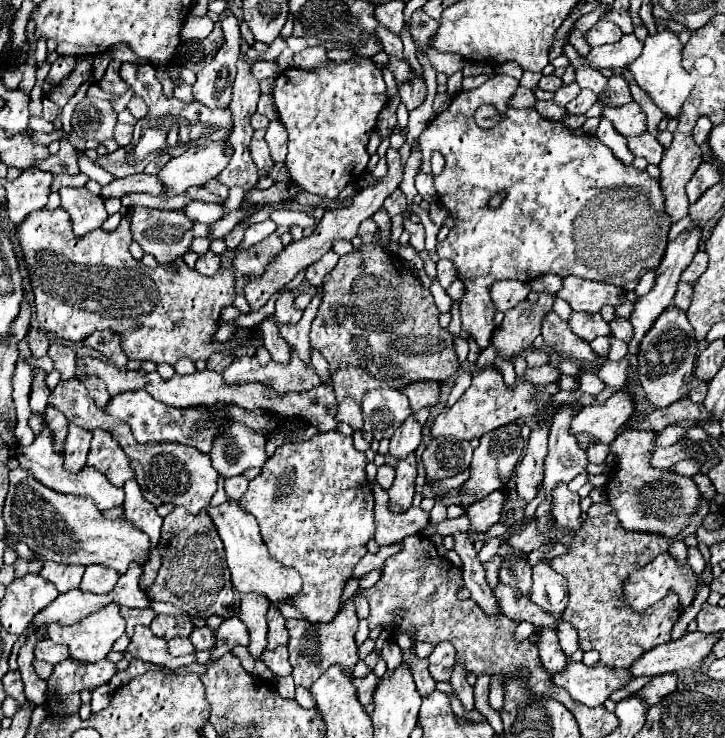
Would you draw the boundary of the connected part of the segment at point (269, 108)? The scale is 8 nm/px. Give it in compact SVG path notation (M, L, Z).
M260 95L260 101L258 101L258 113L266 115L270 121L278 119L278 113L276 113L276 107L274 107L274 99L272 99L272 95Z

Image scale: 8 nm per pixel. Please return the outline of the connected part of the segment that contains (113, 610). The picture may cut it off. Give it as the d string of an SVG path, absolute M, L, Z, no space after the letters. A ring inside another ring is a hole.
M110 603L70 627L48 627L48 637L54 643L66 643L72 659L96 663L110 653L112 643L124 633L124 627L126 623L118 613L118 605Z

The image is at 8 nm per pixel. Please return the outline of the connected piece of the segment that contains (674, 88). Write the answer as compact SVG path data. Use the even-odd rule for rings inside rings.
M658 31L654 37L646 39L642 55L628 65L628 71L636 79L638 87L642 87L648 93L648 97L664 113L666 119L680 115L682 103L686 101L686 97L694 89L694 77L690 77L682 69L682 65L680 65L682 55L680 53L682 53L682 43L680 43L678 35L674 35L672 31Z

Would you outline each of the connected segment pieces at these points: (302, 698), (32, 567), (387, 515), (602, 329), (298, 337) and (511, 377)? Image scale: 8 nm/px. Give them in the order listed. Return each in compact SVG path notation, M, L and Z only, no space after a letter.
M296 686L295 699L305 709L315 708L315 701L310 695L310 692L302 686Z
M16 559L14 561L14 571L16 571L16 577L22 577L26 573L40 573L42 565L40 563L28 563L24 559Z
M370 483L374 493L374 515L376 515L376 543L378 545L396 545L404 537L416 535L430 521L430 513L422 507L410 507L402 513L394 513L390 507L390 495L378 483Z
M572 311L570 319L568 319L568 327L572 329L574 335L578 335L580 339L592 341L598 335L610 335L610 327L608 323L598 315L598 313L576 313Z
M314 295L310 305L304 309L302 319L296 325L278 325L280 335L298 351L298 357L302 357L302 361L310 361L308 333L310 333L310 325L312 325L312 319L314 319L318 307L320 307L320 297Z
M497 357L494 364L501 370L505 383L507 385L512 385L516 380L516 373L513 363L502 359L501 357Z

